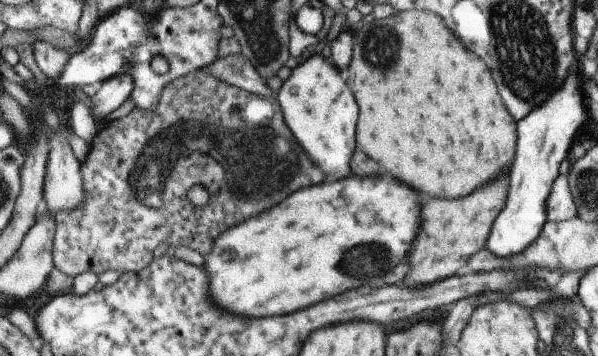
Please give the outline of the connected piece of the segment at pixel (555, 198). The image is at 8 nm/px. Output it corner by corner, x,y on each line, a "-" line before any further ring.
558,174
544,202
547,221
566,221
577,217
566,175

